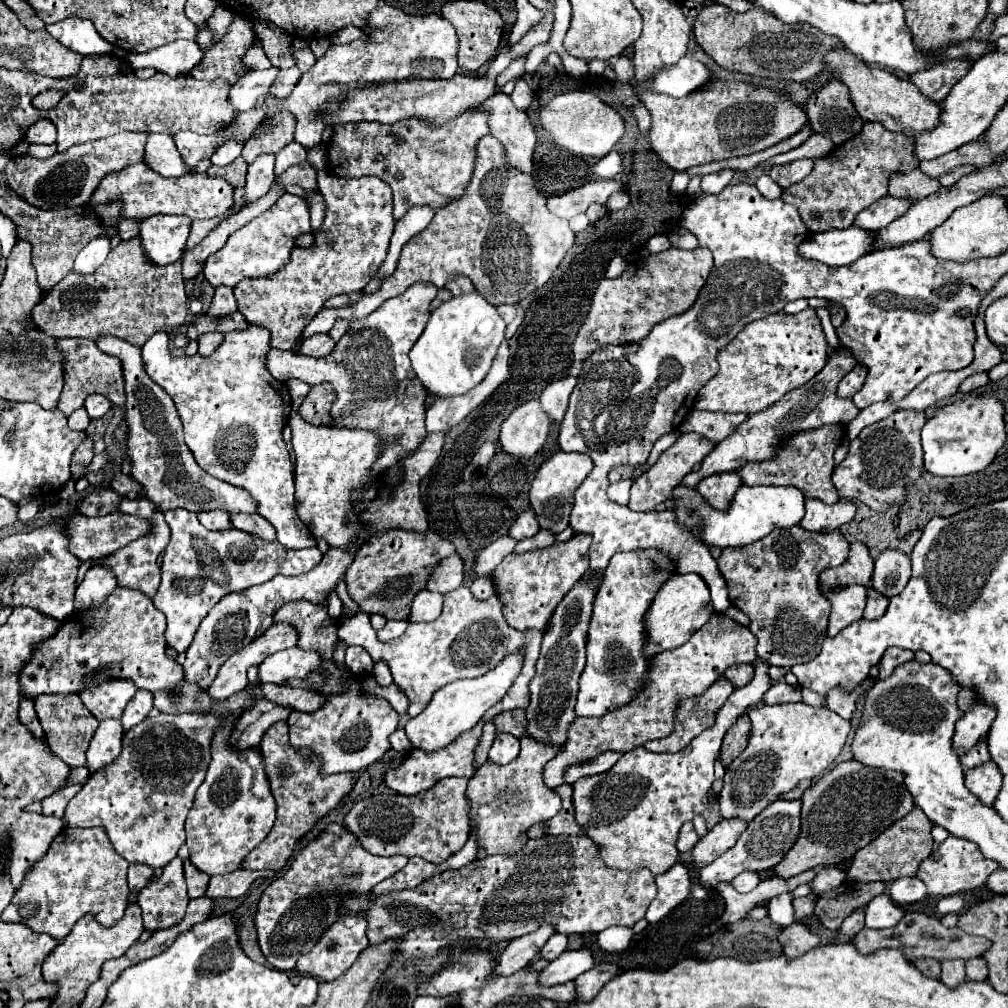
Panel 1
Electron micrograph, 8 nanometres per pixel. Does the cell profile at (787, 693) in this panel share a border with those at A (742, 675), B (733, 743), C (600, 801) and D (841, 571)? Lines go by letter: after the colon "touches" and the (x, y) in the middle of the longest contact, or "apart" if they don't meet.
A: apart
B: apart
C: touches (766, 691)
D: apart

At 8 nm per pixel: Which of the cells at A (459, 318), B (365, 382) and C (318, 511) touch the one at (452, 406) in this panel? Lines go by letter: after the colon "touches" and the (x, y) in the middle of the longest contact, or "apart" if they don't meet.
A: touches (479, 382)
B: touches (424, 421)
C: touches (436, 431)

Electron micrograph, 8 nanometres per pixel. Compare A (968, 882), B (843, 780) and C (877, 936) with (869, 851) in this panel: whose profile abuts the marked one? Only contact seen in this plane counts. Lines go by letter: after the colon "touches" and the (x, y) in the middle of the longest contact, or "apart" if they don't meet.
A: touches (924, 859)
B: touches (882, 832)
C: apart

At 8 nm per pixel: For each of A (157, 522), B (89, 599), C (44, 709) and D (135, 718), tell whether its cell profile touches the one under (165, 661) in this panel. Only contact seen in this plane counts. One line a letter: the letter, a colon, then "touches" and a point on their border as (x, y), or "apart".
A: touches (137, 589)
B: touches (98, 605)
C: touches (55, 694)
D: touches (145, 689)

